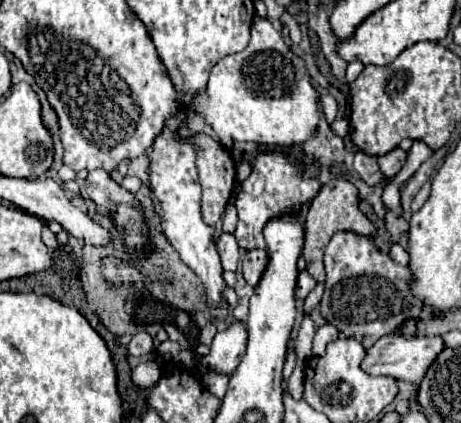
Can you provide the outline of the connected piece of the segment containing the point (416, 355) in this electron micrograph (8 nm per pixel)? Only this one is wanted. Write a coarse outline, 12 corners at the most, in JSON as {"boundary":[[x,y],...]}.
{"boundary":[[381,337],[363,359],[369,375],[423,381],[443,337]]}

